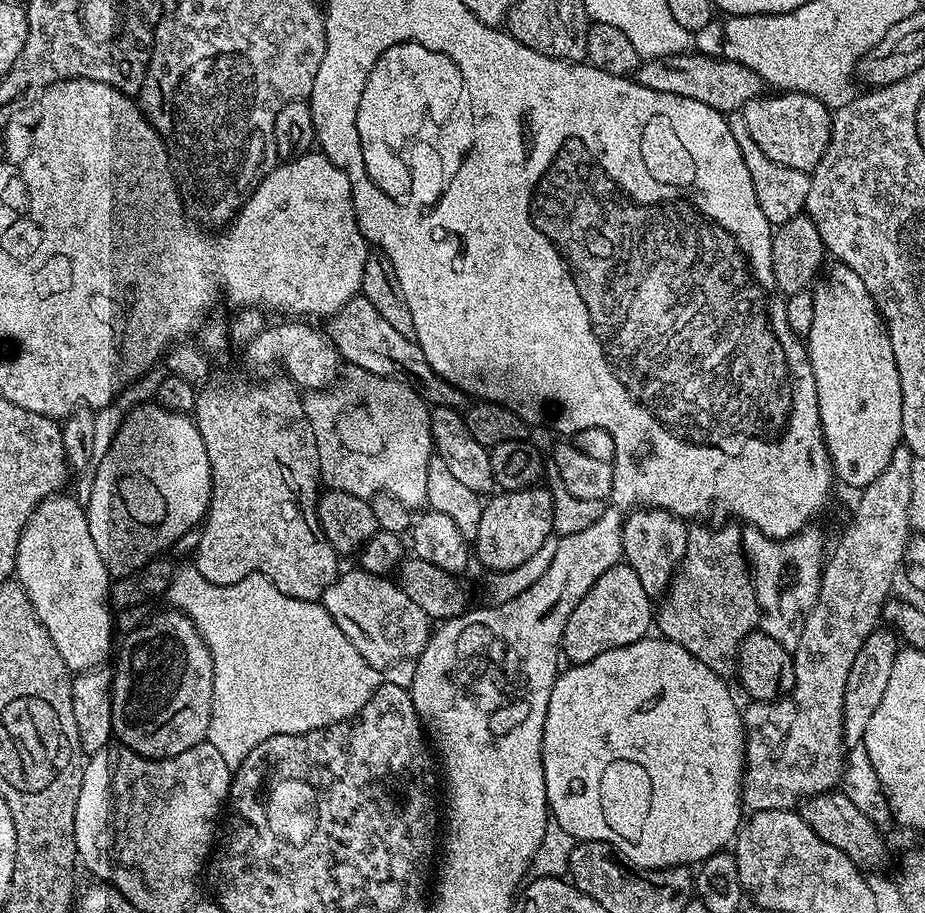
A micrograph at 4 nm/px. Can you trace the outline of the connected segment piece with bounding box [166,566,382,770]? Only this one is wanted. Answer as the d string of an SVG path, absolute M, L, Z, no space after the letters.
M195 566L177 567L168 583L166 597L173 609L190 617L206 642L212 659L212 705L206 740L222 754L223 761L235 770L266 738L278 734L302 734L325 728L334 722L356 716L382 683L381 669L370 666L338 630L323 603L299 600L282 594L270 580L259 574L242 578L230 586L206 582Z

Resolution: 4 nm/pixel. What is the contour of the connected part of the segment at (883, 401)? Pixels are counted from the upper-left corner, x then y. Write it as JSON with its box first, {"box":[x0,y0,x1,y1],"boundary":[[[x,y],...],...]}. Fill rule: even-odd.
{"box":[806,262,902,490],"boundary":[[[832,262],[830,266],[828,264],[823,276],[824,281],[818,286],[816,284],[812,292],[814,322],[806,337],[806,347],[814,370],[820,421],[835,479],[839,483],[841,480],[849,484],[855,490],[863,490],[867,484],[874,482],[874,478],[878,478],[878,474],[882,474],[882,470],[886,470],[894,450],[901,447],[902,382],[898,378],[898,366],[894,362],[888,328],[870,290],[866,290],[866,282],[862,282],[862,278],[858,278],[850,266],[839,262]]]}

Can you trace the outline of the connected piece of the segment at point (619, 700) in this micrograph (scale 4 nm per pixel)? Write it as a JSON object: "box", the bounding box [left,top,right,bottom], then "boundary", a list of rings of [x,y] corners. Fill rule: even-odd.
{"box":[544,638,744,870],"boundary":[[[645,638],[630,646],[606,650],[585,664],[568,666],[557,675],[550,690],[550,706],[546,706],[544,723],[544,777],[546,798],[551,819],[566,830],[577,842],[601,840],[620,853],[629,865],[640,870],[672,870],[675,864],[699,865],[715,852],[727,849],[742,824],[740,781],[744,779],[744,718],[736,700],[727,688],[725,677],[719,676],[710,666],[698,662],[678,642],[663,638]]]}

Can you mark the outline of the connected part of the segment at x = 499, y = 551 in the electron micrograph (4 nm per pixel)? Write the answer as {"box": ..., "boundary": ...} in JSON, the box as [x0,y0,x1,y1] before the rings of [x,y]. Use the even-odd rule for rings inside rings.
{"box":[474,487,555,574],"boundary":[[[547,487],[501,491],[496,495],[491,497],[492,501],[484,504],[482,522],[478,522],[478,534],[474,541],[475,559],[477,556],[481,566],[489,568],[489,573],[492,574],[522,566],[522,562],[531,558],[538,551],[538,546],[542,546],[542,542],[546,542],[546,538],[553,535],[552,526],[555,521],[554,506]]]}

